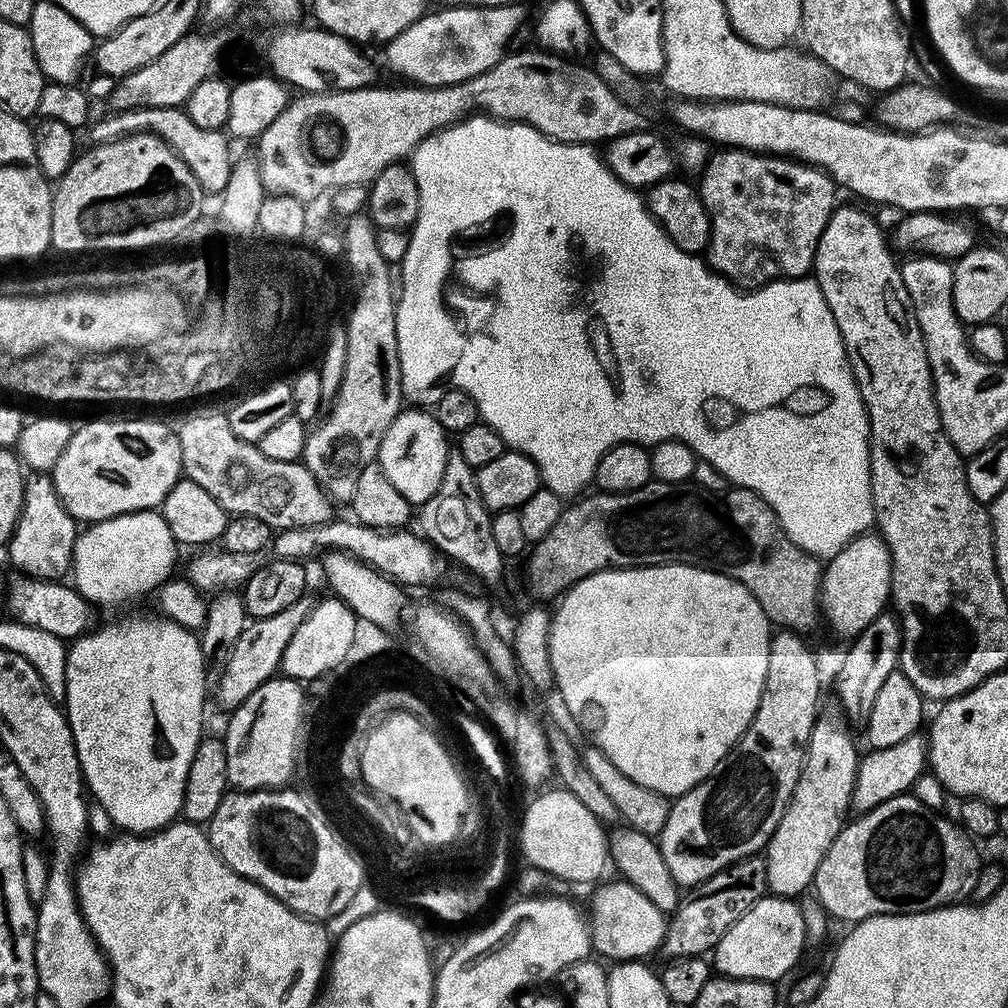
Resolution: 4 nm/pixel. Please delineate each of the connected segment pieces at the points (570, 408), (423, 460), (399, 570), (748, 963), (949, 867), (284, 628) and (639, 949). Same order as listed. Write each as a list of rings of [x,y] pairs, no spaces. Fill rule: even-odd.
[[[473,114],[426,137],[412,153],[410,167],[418,182],[420,217],[414,225],[414,254],[405,256],[398,268],[400,289],[396,301],[400,385],[405,401],[413,400],[416,406],[434,406],[446,386],[466,390],[478,406],[480,420],[498,430],[509,449],[529,456],[538,466],[541,485],[561,498],[579,497],[585,491],[583,488],[595,481],[598,462],[615,444],[655,446],[667,440],[680,440],[699,459],[710,462],[721,472],[729,485],[757,492],[772,507],[788,537],[821,561],[831,560],[855,536],[863,536],[873,527],[868,412],[848,364],[842,334],[815,279],[785,278],[751,290],[737,288],[727,276],[711,271],[699,255],[683,252],[649,214],[645,197],[637,189],[627,188],[608,169],[595,147],[560,144],[528,124]],[[499,212],[512,215],[508,237],[501,244],[476,253],[476,224],[494,219]]]
[[[402,410],[382,438],[378,463],[391,485],[414,506],[421,506],[438,490],[450,451],[449,433],[428,410]]]
[[[333,518],[322,526],[306,526],[305,528],[283,529],[273,539],[270,548],[281,560],[307,561],[307,556],[319,557],[326,552],[349,552],[354,558],[358,558],[364,564],[378,570],[389,580],[410,588],[436,581],[442,570],[441,557],[424,536],[415,531],[389,530],[387,528],[375,528],[357,522],[355,519],[340,520]]]
[[[766,894],[726,934],[714,949],[714,968],[721,977],[733,980],[780,979],[795,966],[808,940],[804,909],[795,899]],[[798,904],[798,905],[796,905]]]
[[[905,794],[895,796],[886,802],[882,802],[878,806],[874,806],[869,812],[857,815],[855,818],[849,819],[845,823],[844,829],[838,834],[838,838],[834,838],[834,842],[830,846],[830,850],[826,850],[826,858],[822,858],[822,866],[818,866],[818,874],[816,875],[816,883],[814,885],[815,899],[824,909],[829,917],[836,920],[852,920],[848,922],[859,922],[868,920],[871,916],[883,916],[885,914],[903,914],[905,912],[929,912],[935,908],[946,908],[953,904],[967,901],[974,890],[974,882],[978,882],[978,874],[982,867],[982,859],[980,860],[980,852],[975,848],[973,837],[969,836],[959,823],[947,820],[946,815],[939,811],[932,811],[923,805],[914,795]]]
[[[304,595],[294,606],[286,606],[282,614],[270,614],[270,618],[252,620],[242,630],[241,636],[228,656],[228,661],[222,665],[224,672],[220,676],[220,685],[216,688],[216,696],[228,707],[228,710],[236,709],[242,701],[250,698],[258,686],[262,686],[267,680],[273,679],[280,672],[282,654],[298,626],[310,614],[314,600],[311,595]]]
[[[619,883],[598,889],[592,900],[590,927],[593,949],[609,956],[609,961],[612,962],[648,958],[644,956],[651,952],[659,953],[668,929],[666,913],[658,910],[658,906],[654,906],[654,902],[650,902],[650,898],[646,898],[646,894],[642,894],[642,890],[638,890],[633,884]]]

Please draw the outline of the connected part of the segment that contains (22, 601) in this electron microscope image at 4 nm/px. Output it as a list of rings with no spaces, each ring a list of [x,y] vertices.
[[[12,574],[8,580],[8,612],[15,623],[46,630],[46,634],[54,634],[65,642],[83,636],[94,624],[93,605],[89,604],[88,599],[76,591],[71,583],[33,580],[31,576],[23,574]]]

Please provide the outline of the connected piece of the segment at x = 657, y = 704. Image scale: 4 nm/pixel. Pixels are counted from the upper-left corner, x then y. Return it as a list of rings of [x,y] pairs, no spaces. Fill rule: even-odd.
[[[658,564],[648,567],[614,568],[596,572],[592,576],[588,576],[568,588],[559,597],[559,602],[560,605],[554,608],[552,612],[552,629],[550,630],[550,664],[554,670],[554,688],[557,693],[560,691],[561,698],[559,699],[562,701],[562,705],[577,720],[583,735],[587,739],[592,739],[589,741],[599,748],[602,754],[606,754],[606,758],[610,758],[610,762],[614,762],[614,766],[618,766],[618,770],[622,774],[626,774],[626,778],[638,782],[638,786],[646,786],[650,790],[660,792],[663,796],[669,798],[675,798],[682,795],[683,792],[689,792],[694,786],[698,786],[703,782],[712,772],[715,772],[720,767],[722,761],[727,758],[728,753],[732,751],[732,747],[743,738],[744,731],[750,726],[750,722],[758,710],[758,702],[762,698],[762,690],[768,677],[766,674],[766,662],[768,661],[768,645],[770,643],[770,625],[766,614],[762,610],[762,606],[758,606],[758,602],[753,596],[737,580],[732,580],[729,576],[723,576],[720,572],[714,572],[711,567],[694,564]]]

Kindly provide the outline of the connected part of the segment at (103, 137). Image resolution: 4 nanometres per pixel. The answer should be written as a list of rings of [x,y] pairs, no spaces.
[[[183,107],[178,108],[127,108],[125,112],[113,111],[112,116],[104,116],[96,125],[93,123],[92,144],[105,144],[108,140],[116,140],[120,136],[129,136],[135,132],[152,132],[160,136],[190,166],[194,178],[198,178],[205,193],[223,193],[226,182],[230,178],[230,170],[234,163],[234,155],[228,149],[229,137],[223,131],[202,130],[184,113]]]

